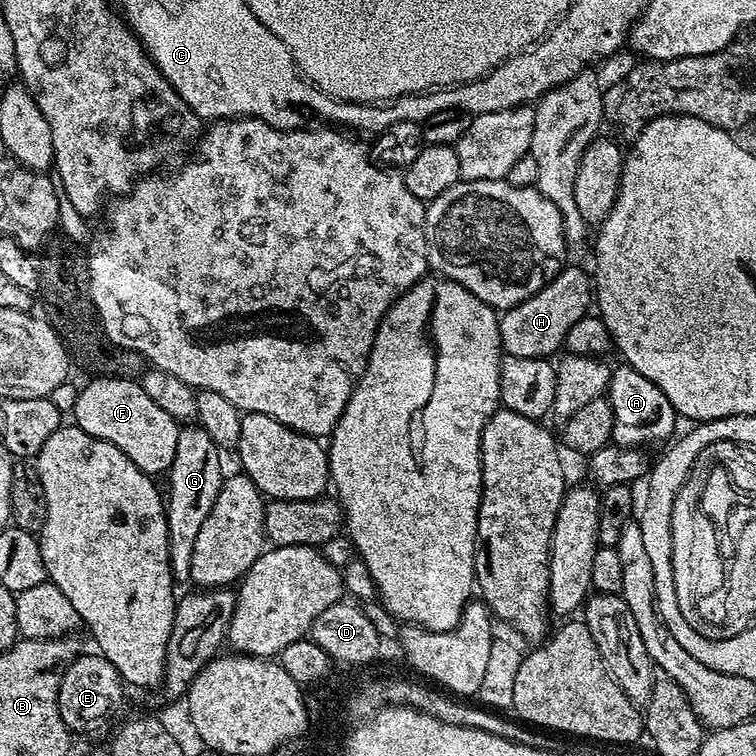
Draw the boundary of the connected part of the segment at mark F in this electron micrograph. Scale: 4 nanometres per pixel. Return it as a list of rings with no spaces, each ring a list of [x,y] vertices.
[[[97,376],[89,381],[88,385],[80,388],[78,402],[70,414],[71,419],[76,419],[73,420],[75,427],[94,438],[118,446],[118,450],[122,450],[122,454],[126,454],[126,458],[130,458],[130,462],[138,466],[138,470],[148,473],[149,476],[156,478],[159,477],[159,472],[160,475],[167,473],[169,466],[174,462],[174,449],[178,446],[178,434],[181,430],[178,421],[170,418],[170,414],[166,414],[162,406],[153,402],[137,381],[123,380],[117,376]]]

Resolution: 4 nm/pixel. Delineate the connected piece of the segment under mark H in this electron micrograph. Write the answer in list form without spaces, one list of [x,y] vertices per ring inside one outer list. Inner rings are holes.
[[[566,266],[533,296],[518,302],[518,306],[503,309],[500,316],[501,349],[507,355],[518,358],[555,357],[564,348],[564,339],[566,334],[570,334],[570,326],[574,326],[578,318],[589,315],[593,304],[593,277],[589,273],[587,276],[580,268]]]

